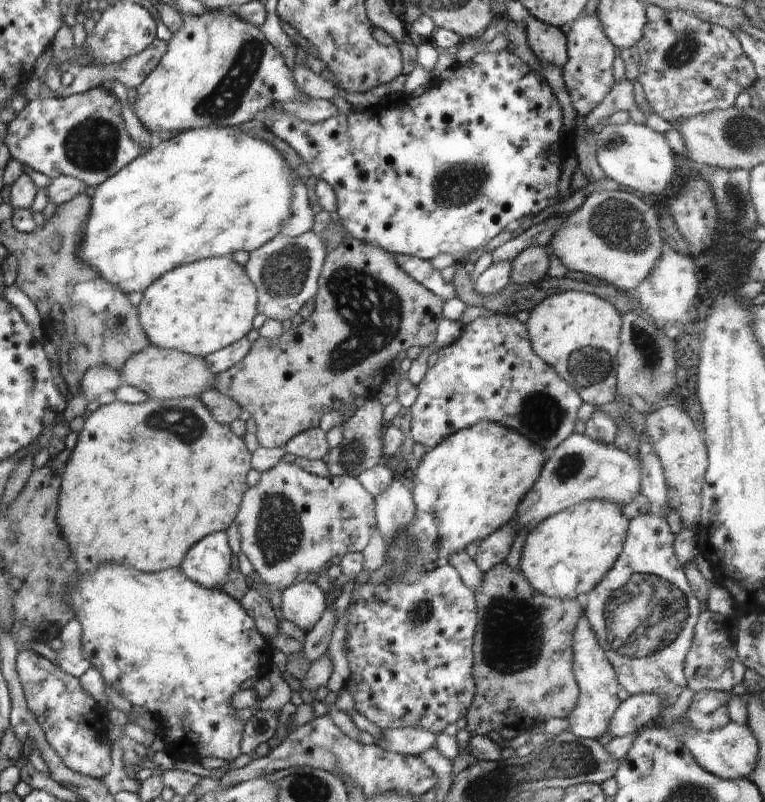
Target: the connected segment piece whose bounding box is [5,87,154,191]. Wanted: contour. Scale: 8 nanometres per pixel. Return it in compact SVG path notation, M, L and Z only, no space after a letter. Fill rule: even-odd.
M102 87L66 97L39 98L25 104L24 109L9 122L5 144L11 158L22 165L46 174L50 179L60 175L74 177L93 191L126 164L132 163L136 156L154 148L151 144L142 150L139 143L130 140L120 112L120 100Z

